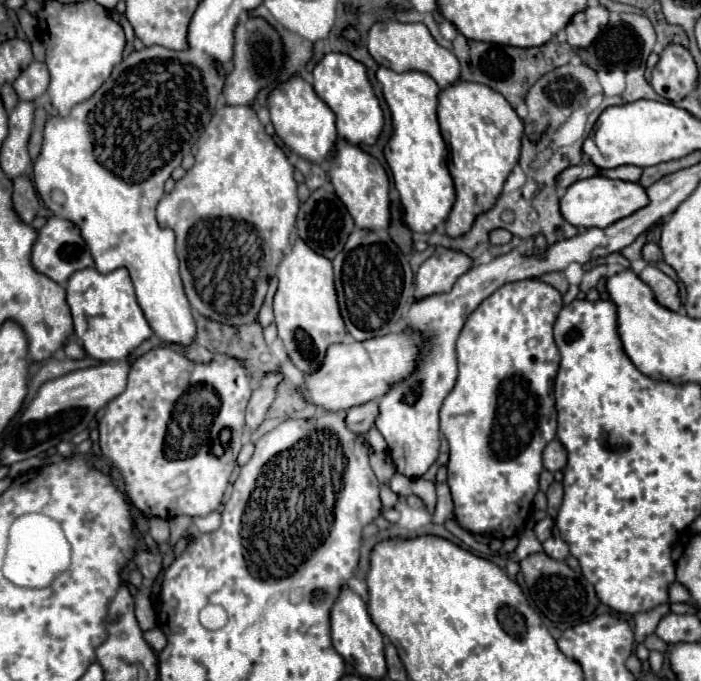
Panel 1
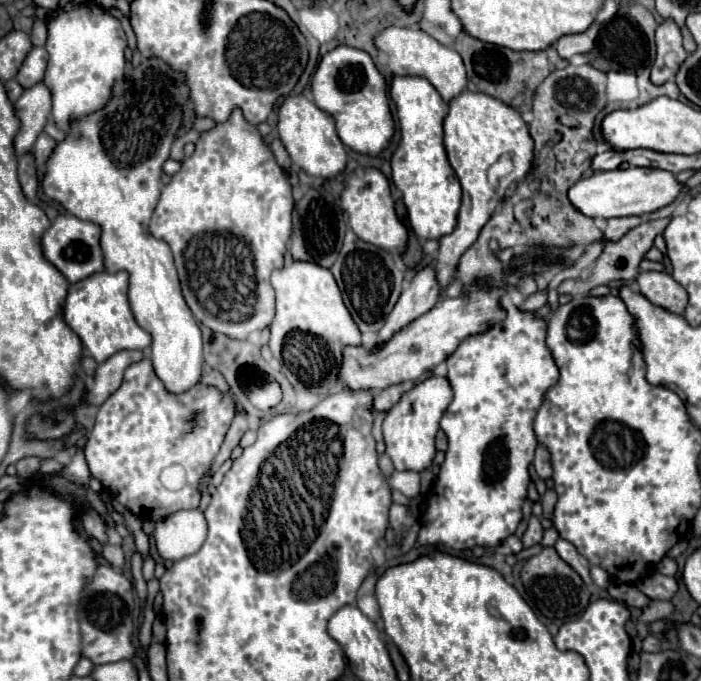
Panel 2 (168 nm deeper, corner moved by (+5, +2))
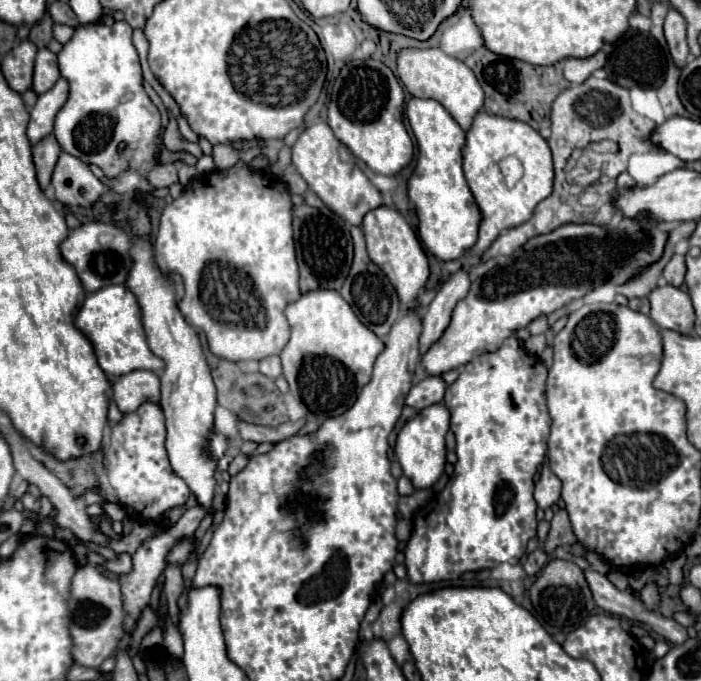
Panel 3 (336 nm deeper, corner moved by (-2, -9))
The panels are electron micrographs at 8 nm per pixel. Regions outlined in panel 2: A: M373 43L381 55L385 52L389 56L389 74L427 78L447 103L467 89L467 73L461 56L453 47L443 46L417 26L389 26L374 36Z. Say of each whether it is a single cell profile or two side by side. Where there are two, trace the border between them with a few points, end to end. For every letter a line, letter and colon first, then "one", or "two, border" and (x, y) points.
A: one

